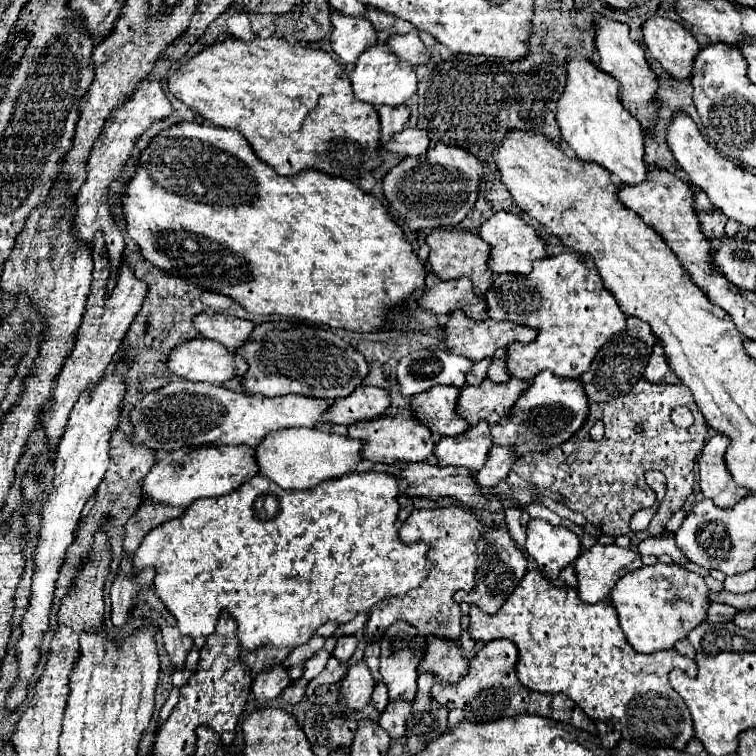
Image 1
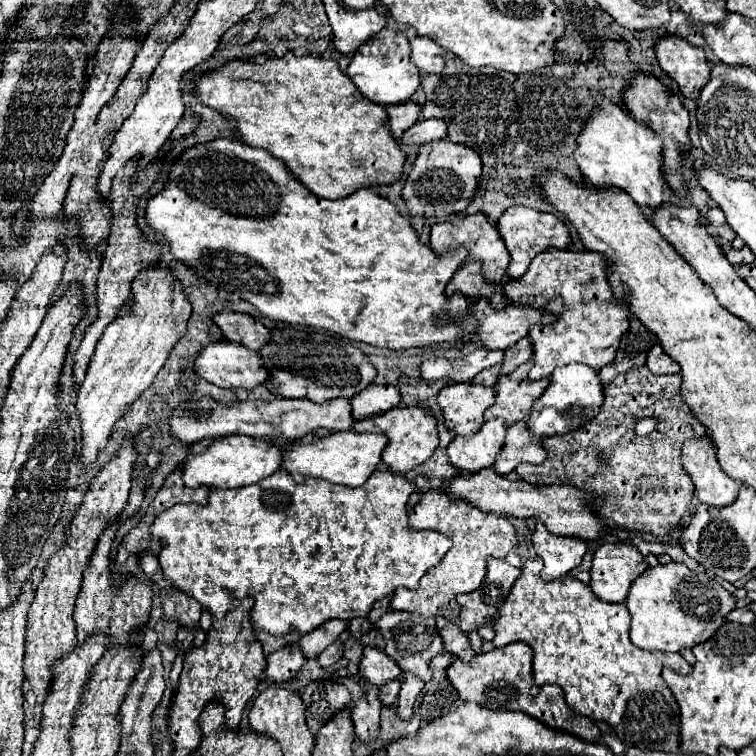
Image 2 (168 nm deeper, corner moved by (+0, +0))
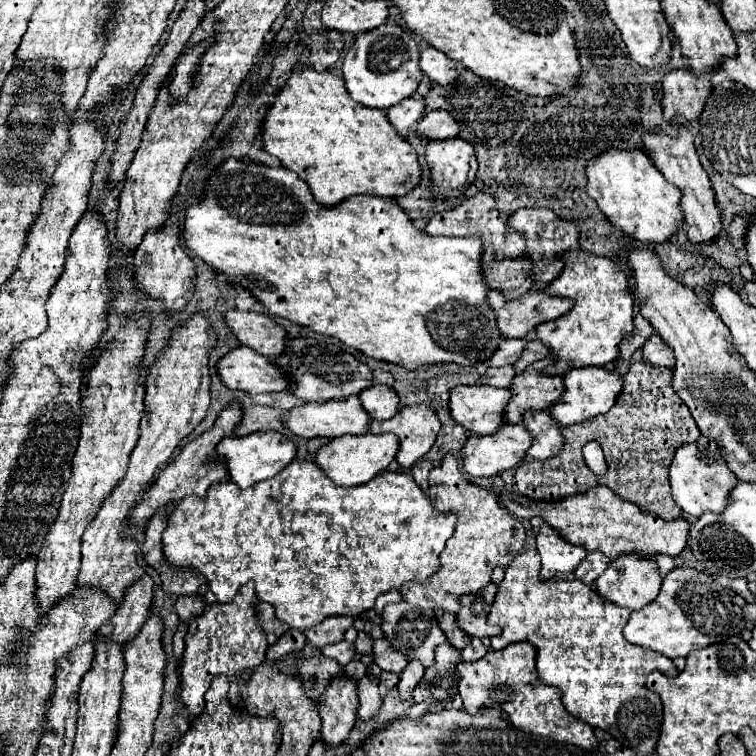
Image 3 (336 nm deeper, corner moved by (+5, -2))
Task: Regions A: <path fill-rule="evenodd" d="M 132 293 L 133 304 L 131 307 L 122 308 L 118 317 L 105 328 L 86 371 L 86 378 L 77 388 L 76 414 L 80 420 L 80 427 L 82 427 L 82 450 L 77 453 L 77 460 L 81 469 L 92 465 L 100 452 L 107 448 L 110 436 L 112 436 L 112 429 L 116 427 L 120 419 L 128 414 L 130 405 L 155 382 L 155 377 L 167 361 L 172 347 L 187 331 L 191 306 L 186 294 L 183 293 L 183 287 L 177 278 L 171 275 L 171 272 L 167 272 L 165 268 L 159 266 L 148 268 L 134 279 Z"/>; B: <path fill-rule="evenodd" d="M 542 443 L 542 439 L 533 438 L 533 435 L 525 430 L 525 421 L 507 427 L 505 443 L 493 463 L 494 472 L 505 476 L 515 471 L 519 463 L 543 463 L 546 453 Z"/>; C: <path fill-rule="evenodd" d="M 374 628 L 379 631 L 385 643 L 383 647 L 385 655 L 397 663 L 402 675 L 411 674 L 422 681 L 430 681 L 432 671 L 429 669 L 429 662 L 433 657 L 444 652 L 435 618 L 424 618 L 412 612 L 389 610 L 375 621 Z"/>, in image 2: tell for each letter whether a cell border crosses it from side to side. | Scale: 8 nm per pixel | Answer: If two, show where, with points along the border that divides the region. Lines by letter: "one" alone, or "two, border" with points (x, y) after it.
A: one
B: one
C: one

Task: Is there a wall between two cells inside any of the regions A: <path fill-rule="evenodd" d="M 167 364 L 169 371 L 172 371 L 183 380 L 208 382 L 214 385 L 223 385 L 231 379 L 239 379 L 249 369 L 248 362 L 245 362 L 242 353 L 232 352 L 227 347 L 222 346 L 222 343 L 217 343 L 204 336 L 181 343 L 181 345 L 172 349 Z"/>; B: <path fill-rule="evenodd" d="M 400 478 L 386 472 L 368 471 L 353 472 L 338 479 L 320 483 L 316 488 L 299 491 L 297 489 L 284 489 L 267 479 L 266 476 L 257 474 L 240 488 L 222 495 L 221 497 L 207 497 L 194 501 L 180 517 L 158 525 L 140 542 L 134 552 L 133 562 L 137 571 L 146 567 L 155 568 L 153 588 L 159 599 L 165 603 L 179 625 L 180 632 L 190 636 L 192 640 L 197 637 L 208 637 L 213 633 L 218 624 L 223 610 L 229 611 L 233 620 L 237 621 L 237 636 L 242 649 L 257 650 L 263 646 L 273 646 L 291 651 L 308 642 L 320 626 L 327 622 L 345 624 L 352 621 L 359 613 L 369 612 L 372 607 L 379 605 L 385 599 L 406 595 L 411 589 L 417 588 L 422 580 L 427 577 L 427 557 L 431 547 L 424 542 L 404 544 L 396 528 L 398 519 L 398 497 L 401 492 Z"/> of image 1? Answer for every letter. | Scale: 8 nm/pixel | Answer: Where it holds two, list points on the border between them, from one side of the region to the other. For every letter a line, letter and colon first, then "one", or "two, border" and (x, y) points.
A: one
B: one

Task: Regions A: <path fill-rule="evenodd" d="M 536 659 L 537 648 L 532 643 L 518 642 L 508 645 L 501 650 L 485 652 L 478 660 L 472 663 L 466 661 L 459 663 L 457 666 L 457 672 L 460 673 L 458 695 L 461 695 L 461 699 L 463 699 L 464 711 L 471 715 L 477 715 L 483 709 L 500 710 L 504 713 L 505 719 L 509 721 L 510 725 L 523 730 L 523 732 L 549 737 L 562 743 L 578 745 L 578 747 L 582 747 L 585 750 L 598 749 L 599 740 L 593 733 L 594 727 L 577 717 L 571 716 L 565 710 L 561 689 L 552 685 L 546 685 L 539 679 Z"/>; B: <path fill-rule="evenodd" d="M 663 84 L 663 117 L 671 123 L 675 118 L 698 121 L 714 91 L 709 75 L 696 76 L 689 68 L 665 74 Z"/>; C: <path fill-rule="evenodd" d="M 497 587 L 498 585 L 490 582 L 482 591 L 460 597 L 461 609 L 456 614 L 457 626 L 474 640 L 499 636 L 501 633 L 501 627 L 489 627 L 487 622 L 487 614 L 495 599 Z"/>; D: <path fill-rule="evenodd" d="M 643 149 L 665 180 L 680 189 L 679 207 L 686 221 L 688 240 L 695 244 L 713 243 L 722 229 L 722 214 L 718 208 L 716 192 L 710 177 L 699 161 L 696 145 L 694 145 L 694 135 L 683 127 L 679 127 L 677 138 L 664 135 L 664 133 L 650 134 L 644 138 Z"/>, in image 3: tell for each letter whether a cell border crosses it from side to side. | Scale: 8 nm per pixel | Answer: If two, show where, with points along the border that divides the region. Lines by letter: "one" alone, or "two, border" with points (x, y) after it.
A: one
B: one
C: one
D: one

